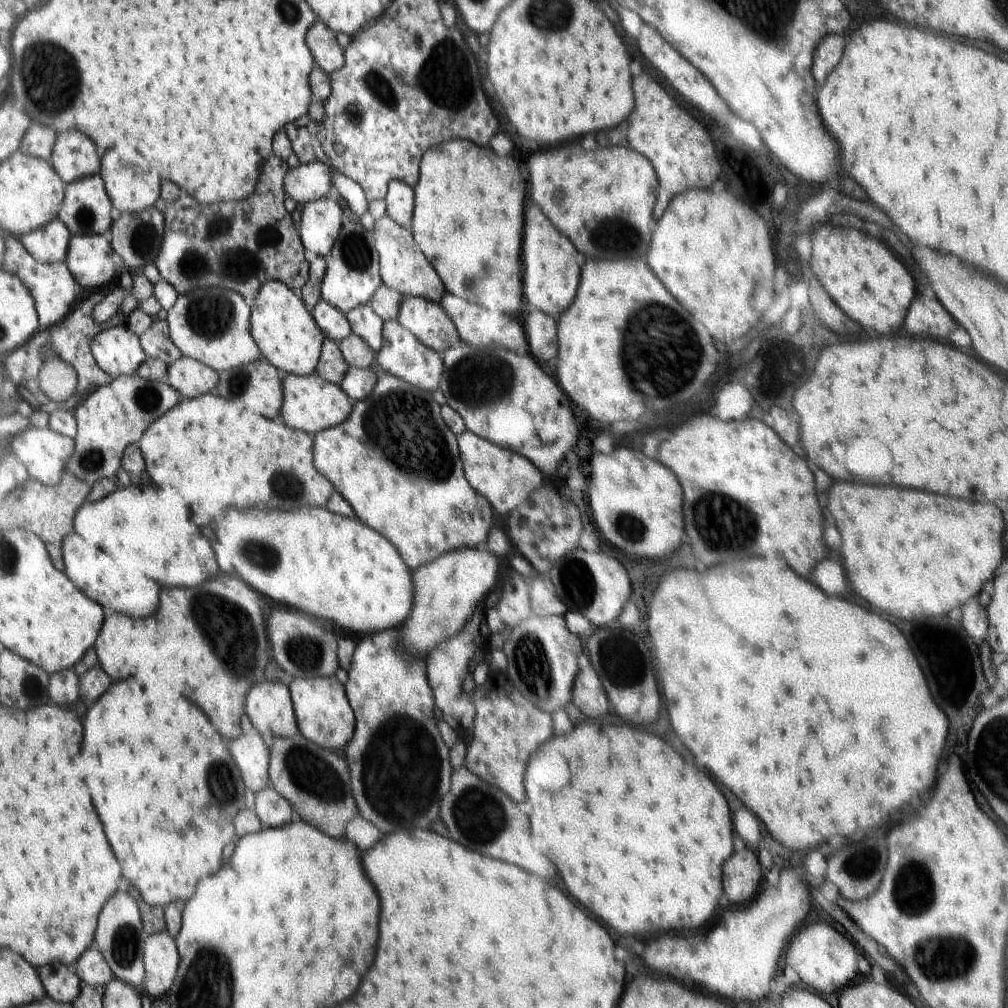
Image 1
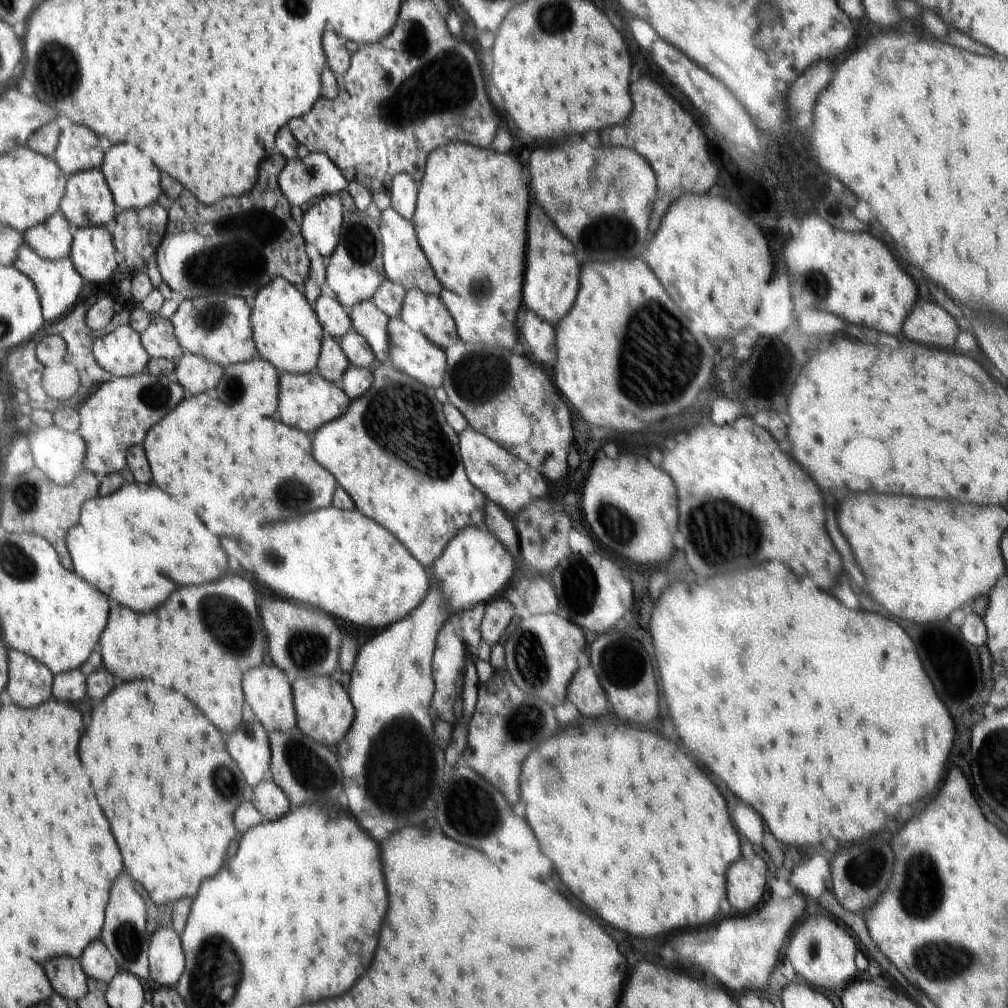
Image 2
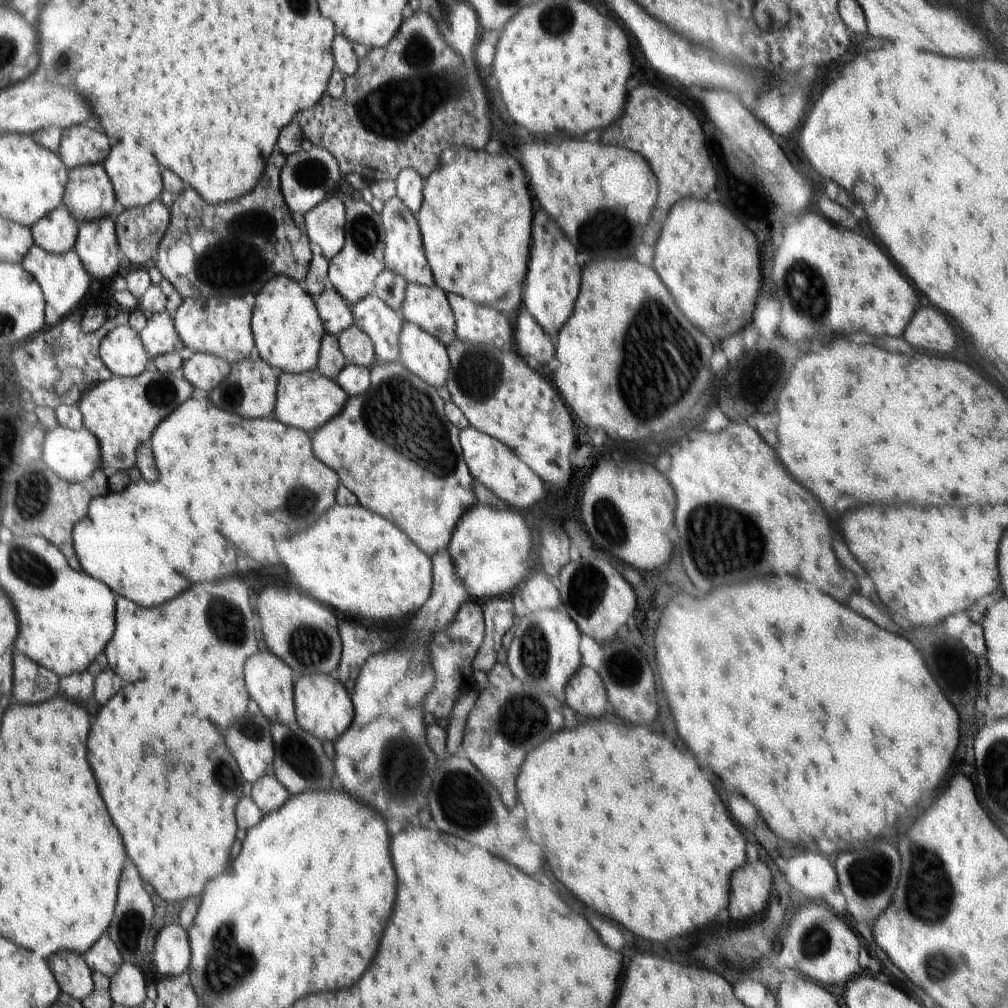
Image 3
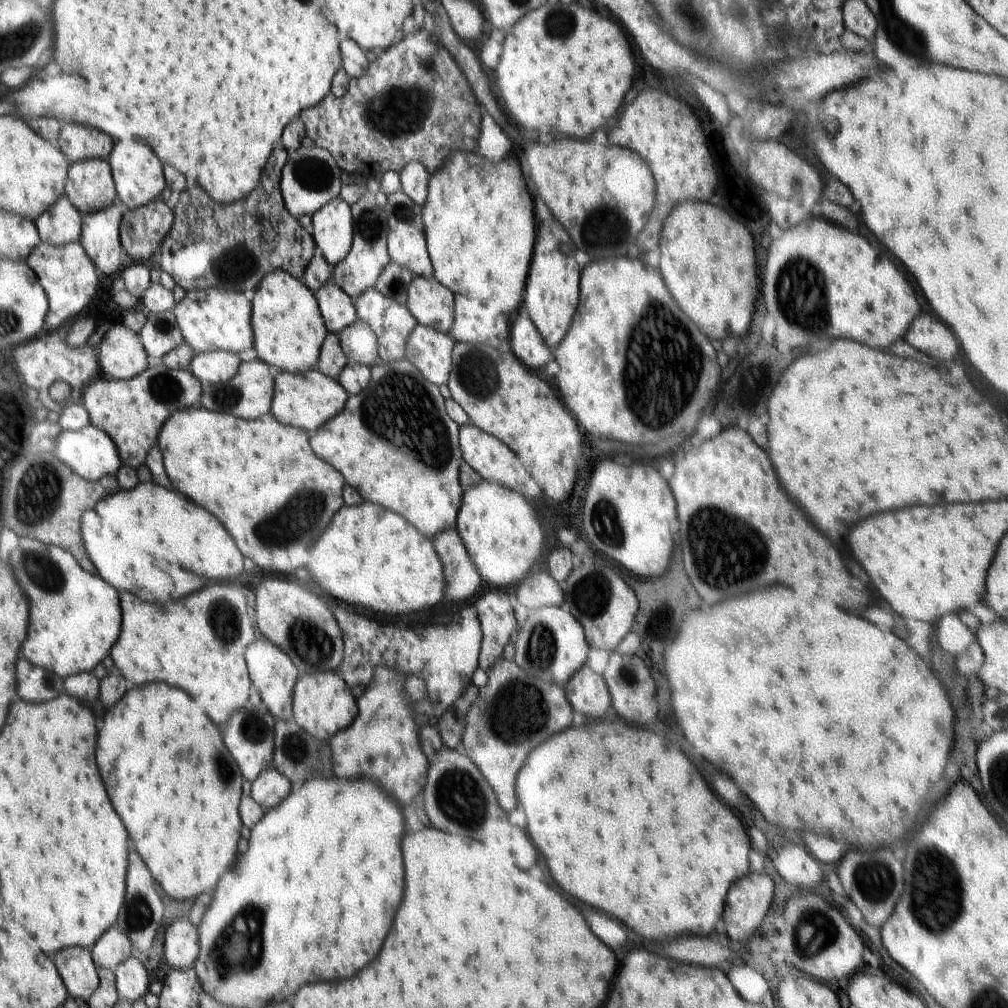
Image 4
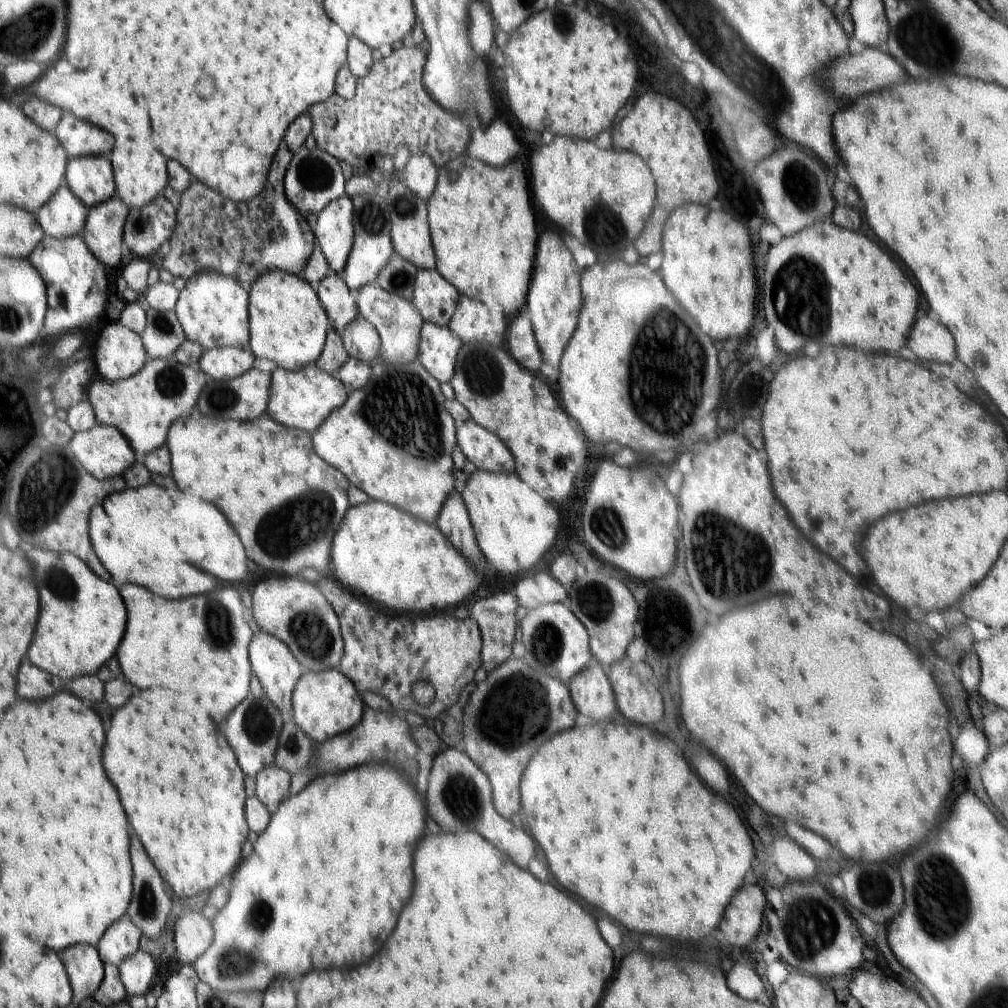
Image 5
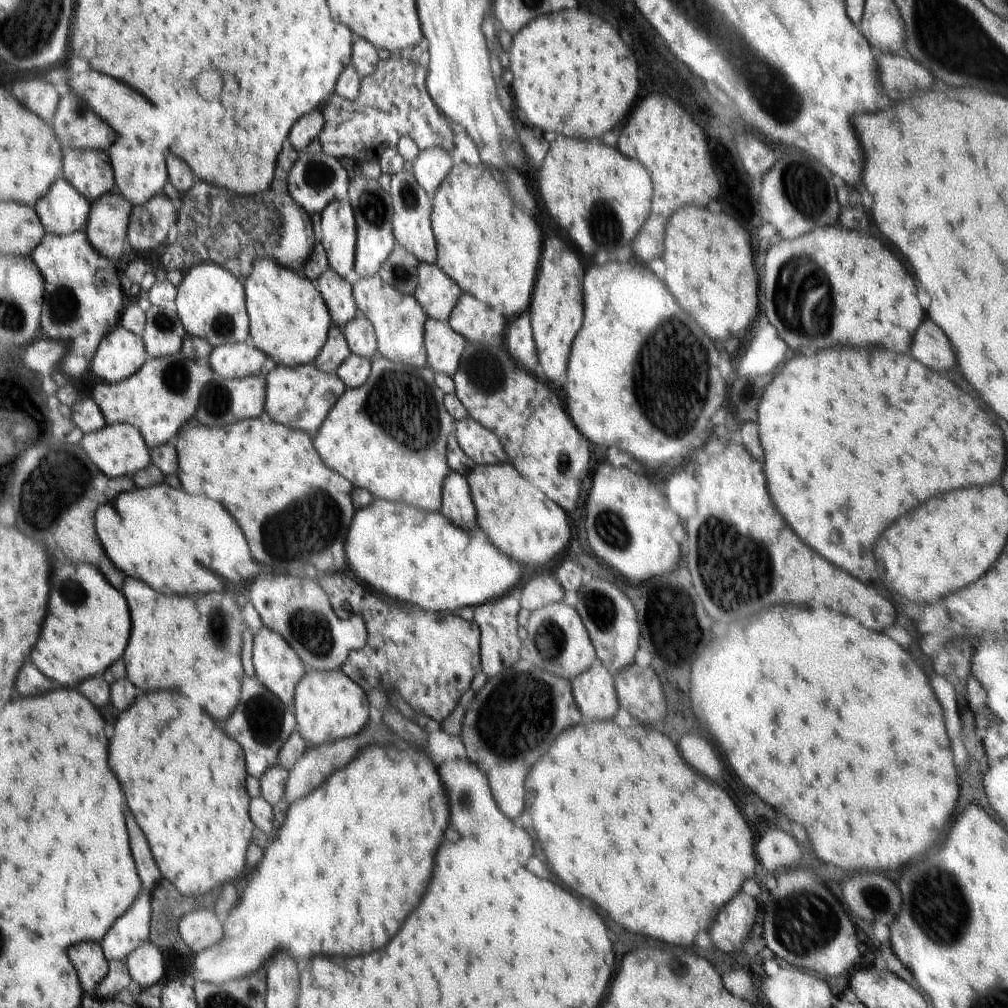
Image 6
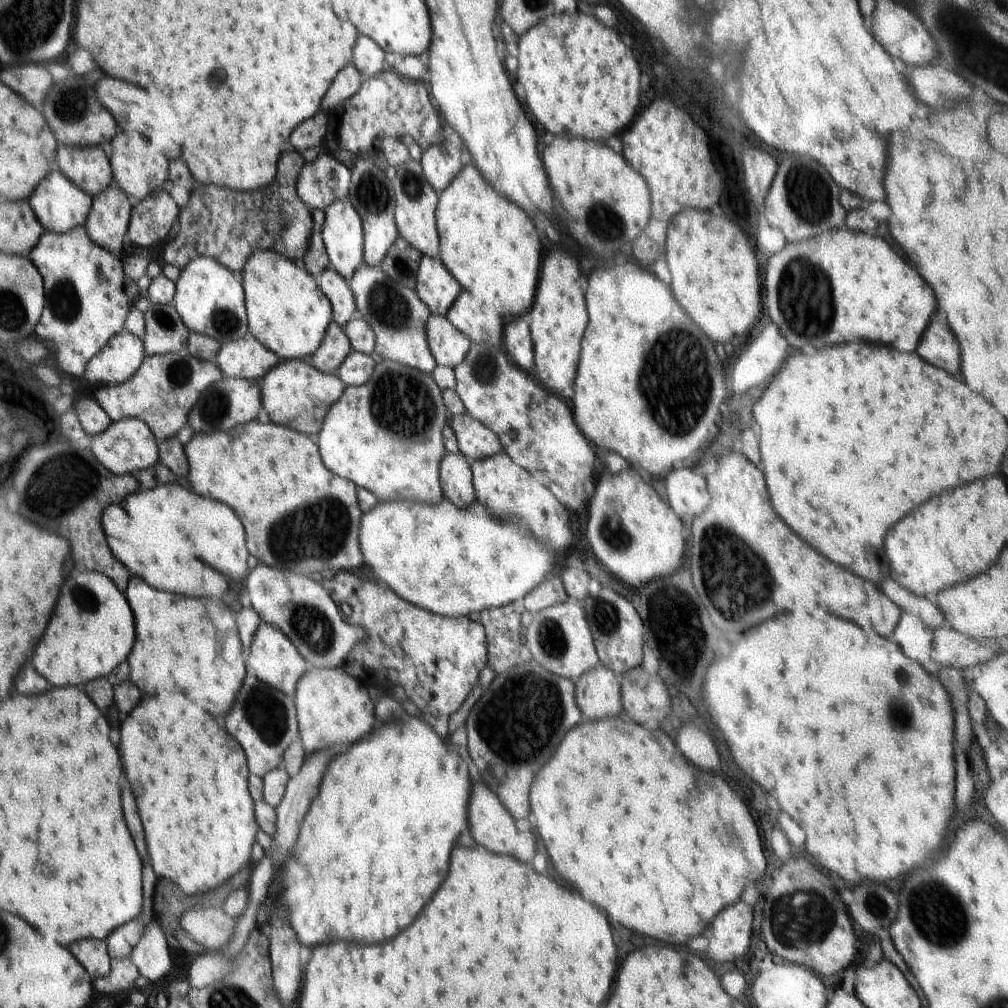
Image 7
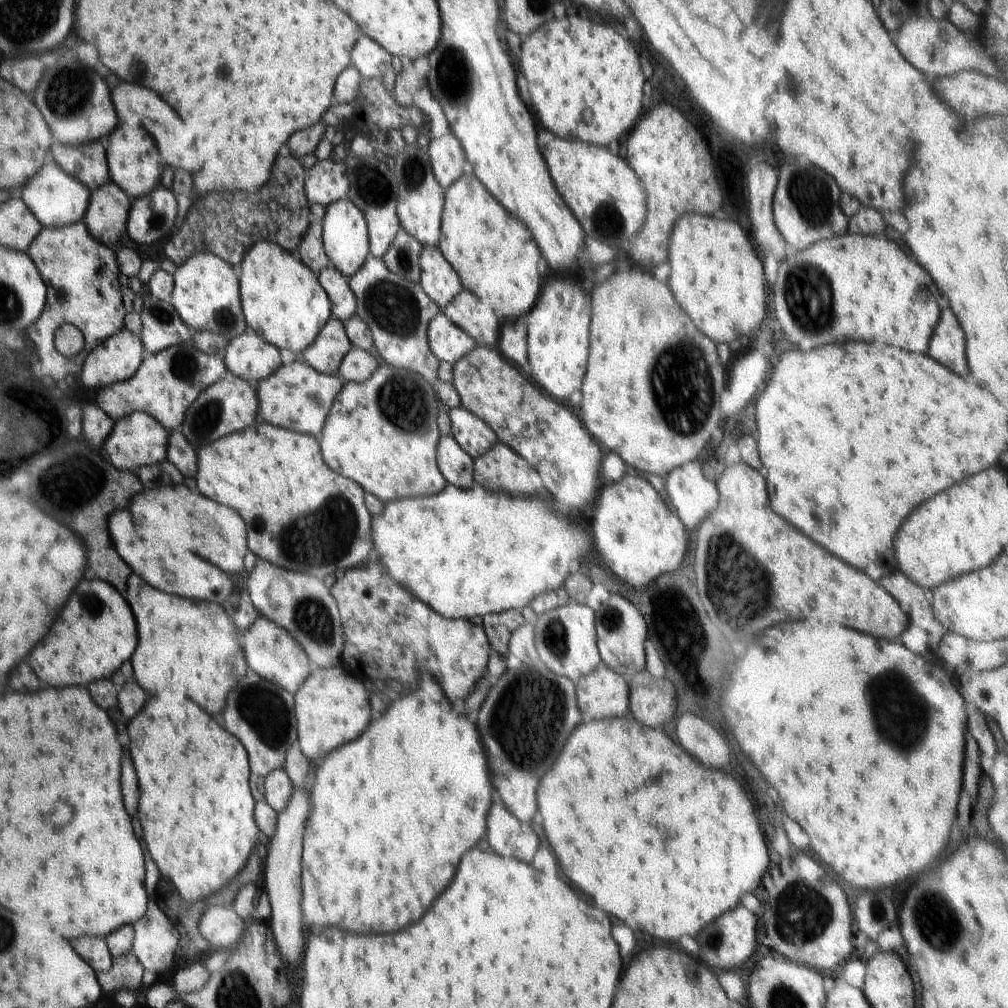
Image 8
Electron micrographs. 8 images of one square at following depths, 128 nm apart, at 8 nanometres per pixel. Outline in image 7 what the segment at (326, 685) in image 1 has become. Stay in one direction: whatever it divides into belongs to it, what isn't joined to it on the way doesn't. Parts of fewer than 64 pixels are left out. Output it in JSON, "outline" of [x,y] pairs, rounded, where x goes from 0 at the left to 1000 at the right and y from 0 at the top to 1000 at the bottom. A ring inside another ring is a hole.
{"outline":[[[307,662],[296,676],[291,695],[298,735],[306,749],[322,743],[341,742],[363,732],[376,712],[364,683],[338,662]]]}

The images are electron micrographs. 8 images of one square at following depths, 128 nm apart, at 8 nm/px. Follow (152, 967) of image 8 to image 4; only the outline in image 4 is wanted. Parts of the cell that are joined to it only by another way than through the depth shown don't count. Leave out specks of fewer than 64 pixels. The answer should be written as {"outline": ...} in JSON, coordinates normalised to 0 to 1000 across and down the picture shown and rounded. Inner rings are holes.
{"outline":[[[133,947],[117,957],[113,966],[116,969],[116,983],[121,992],[132,995],[148,984],[147,964],[139,951]]]}

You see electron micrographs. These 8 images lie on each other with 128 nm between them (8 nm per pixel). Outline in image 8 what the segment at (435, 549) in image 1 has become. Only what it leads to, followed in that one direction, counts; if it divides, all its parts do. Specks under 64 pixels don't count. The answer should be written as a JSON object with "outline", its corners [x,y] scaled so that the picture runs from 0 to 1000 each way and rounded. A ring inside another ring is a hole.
{"outline":[[[383,361],[375,363],[363,379],[340,380],[319,426],[316,437],[319,454],[327,466],[351,476],[380,499],[438,489],[443,478],[434,461],[434,442],[438,431],[433,415],[437,407],[438,400],[432,385],[422,375],[407,367]]]}

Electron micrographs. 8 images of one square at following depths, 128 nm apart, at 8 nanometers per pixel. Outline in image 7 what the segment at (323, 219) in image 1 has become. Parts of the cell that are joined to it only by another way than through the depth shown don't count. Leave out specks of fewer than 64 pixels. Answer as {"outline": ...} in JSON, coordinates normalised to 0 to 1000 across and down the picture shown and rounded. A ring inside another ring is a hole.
{"outline":[[[331,198],[323,206],[319,238],[326,254],[327,266],[344,281],[361,259],[361,227],[351,204],[345,198]]]}

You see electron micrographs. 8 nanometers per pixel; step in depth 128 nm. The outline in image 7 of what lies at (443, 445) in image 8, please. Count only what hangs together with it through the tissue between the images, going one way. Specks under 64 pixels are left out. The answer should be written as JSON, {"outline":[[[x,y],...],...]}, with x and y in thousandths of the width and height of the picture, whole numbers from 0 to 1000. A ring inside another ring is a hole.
{"outline":[[[442,449],[437,459],[436,475],[441,495],[452,504],[464,504],[473,497],[468,465],[458,449]]]}

